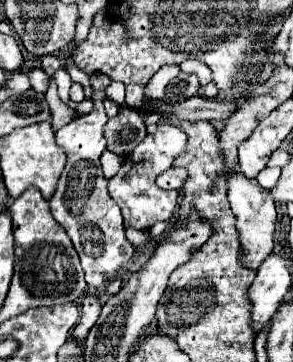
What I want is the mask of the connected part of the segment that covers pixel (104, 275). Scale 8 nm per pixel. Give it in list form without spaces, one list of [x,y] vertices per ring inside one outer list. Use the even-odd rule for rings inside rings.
[[[94,91],[92,111],[84,117],[72,119],[68,125],[56,131],[56,143],[66,151],[68,161],[58,187],[50,197],[50,211],[70,235],[86,273],[86,283],[92,287],[106,287],[118,275],[122,265],[134,255],[134,247],[124,237],[122,213],[116,201],[108,195],[108,179],[100,169],[100,155],[106,151],[106,139],[102,133],[108,119],[104,111],[105,97],[105,91]]]

